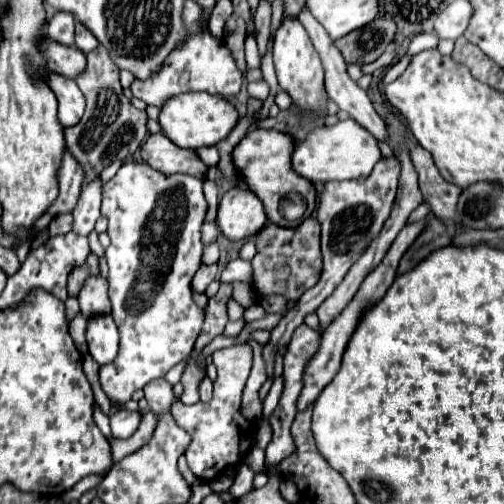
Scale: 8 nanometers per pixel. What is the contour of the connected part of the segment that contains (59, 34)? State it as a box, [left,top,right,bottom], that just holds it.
[48,11,74,45]

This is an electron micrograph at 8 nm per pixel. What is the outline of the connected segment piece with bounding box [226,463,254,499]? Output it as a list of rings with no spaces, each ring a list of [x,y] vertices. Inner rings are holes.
[[[240,463],[238,465],[238,475],[236,475],[232,487],[226,493],[230,493],[234,499],[242,497],[244,493],[248,493],[252,489],[252,477],[254,477],[254,473],[250,471],[250,467],[244,465],[244,463]]]

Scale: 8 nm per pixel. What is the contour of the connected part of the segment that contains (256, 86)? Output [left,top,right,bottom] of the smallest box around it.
[248,79,270,99]

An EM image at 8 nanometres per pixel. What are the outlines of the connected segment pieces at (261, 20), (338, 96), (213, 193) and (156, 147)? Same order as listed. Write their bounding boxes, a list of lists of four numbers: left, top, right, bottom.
[[256,1,272,57],[298,9,388,141],[204,179,218,223],[140,133,206,177]]

